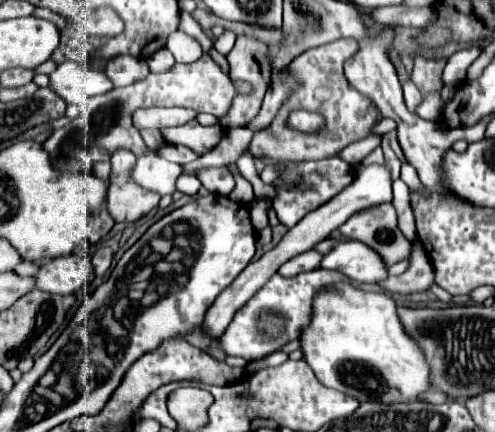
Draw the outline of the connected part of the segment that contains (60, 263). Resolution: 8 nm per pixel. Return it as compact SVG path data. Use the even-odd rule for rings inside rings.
M61 256L43 264L37 272L37 288L49 294L77 294L95 278L89 256Z

